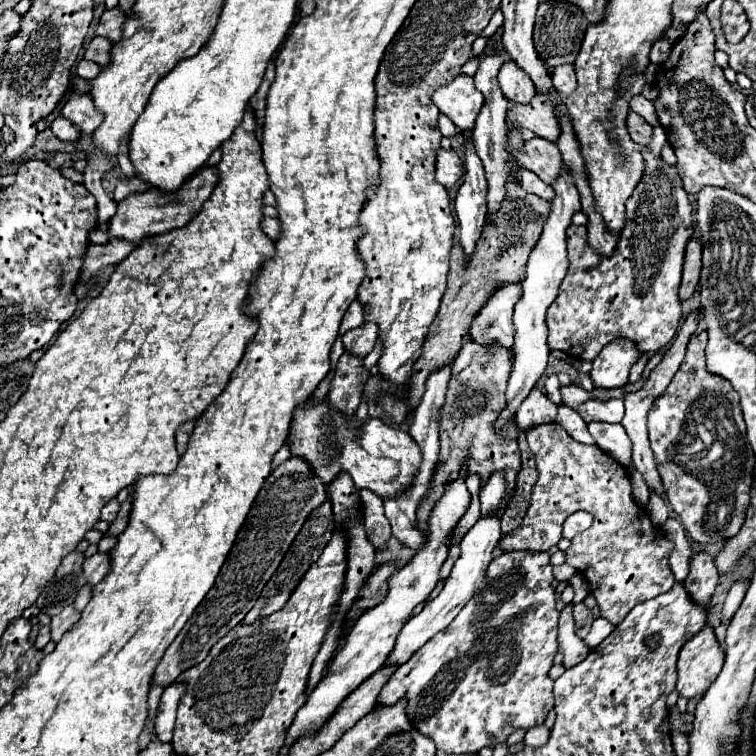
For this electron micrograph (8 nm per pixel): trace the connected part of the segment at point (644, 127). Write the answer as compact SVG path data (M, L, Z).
M635 112L629 114L627 118L627 128L629 128L629 134L635 142L639 144L649 144L651 142L651 136L653 136L653 128Z

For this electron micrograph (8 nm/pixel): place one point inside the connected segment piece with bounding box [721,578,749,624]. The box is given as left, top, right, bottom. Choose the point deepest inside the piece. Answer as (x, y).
(737, 591)

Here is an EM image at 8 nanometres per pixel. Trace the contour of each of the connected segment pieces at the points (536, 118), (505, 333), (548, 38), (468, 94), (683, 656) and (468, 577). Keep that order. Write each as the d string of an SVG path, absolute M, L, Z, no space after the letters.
M537 94L529 104L513 104L507 112L507 122L521 128L529 128L535 136L549 138L555 142L561 134L561 124L557 118L557 94Z
M505 286L489 298L489 302L481 308L477 318L471 324L469 336L479 344L499 342L505 348L513 348L513 306L521 296L521 286Z
M543 2L543 4L539 4L537 22L535 22L535 50L537 50L539 58L545 62L545 66L573 64L587 26L589 26L589 22L583 16L583 12L569 2Z
M459 74L449 86L435 90L433 104L449 116L457 128L471 130L475 126L477 114L483 106L483 94L475 88L473 78Z
M705 626L695 634L679 654L677 662L677 692L679 696L691 700L703 696L705 690L713 684L723 666L723 650L715 638L711 626Z
M495 470L487 482L481 486L479 490L479 500L481 500L481 516L479 520L475 522L475 526L463 536L461 540L461 556L457 558L441 594L431 600L423 610L421 614L413 616L407 624L405 624L405 630L401 630L399 638L397 638L397 644L389 656L387 662L393 662L393 664L403 664L407 662L429 638L433 638L437 632L441 632L457 614L459 610L473 598L475 590L483 584L485 580L485 572L487 572L487 566L489 562L493 560L491 552L493 548L497 546L499 538L501 538L501 520L499 516L495 514L501 506L501 500L507 496L507 482L505 482L505 470Z

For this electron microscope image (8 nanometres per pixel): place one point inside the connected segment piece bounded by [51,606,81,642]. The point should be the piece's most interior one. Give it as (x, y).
(62, 622)

